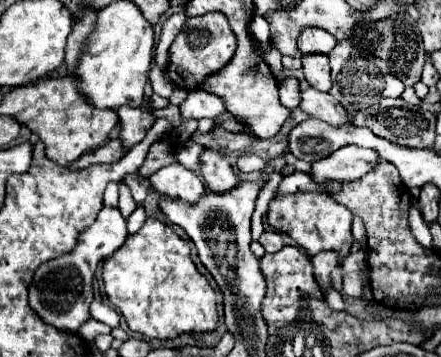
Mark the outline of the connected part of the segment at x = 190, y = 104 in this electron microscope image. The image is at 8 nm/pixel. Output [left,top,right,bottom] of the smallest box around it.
[181,89,227,121]

